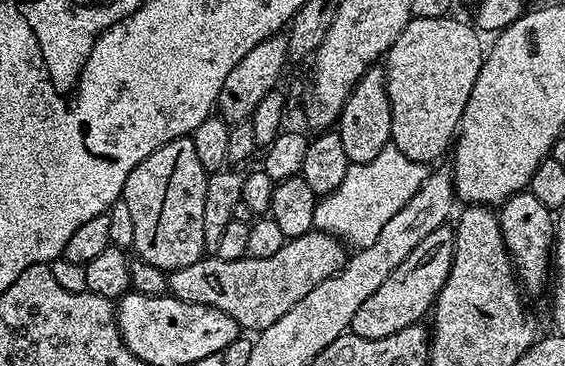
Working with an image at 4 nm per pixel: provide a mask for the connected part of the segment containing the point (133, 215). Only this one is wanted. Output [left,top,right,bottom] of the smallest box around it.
[121,137,209,273]

